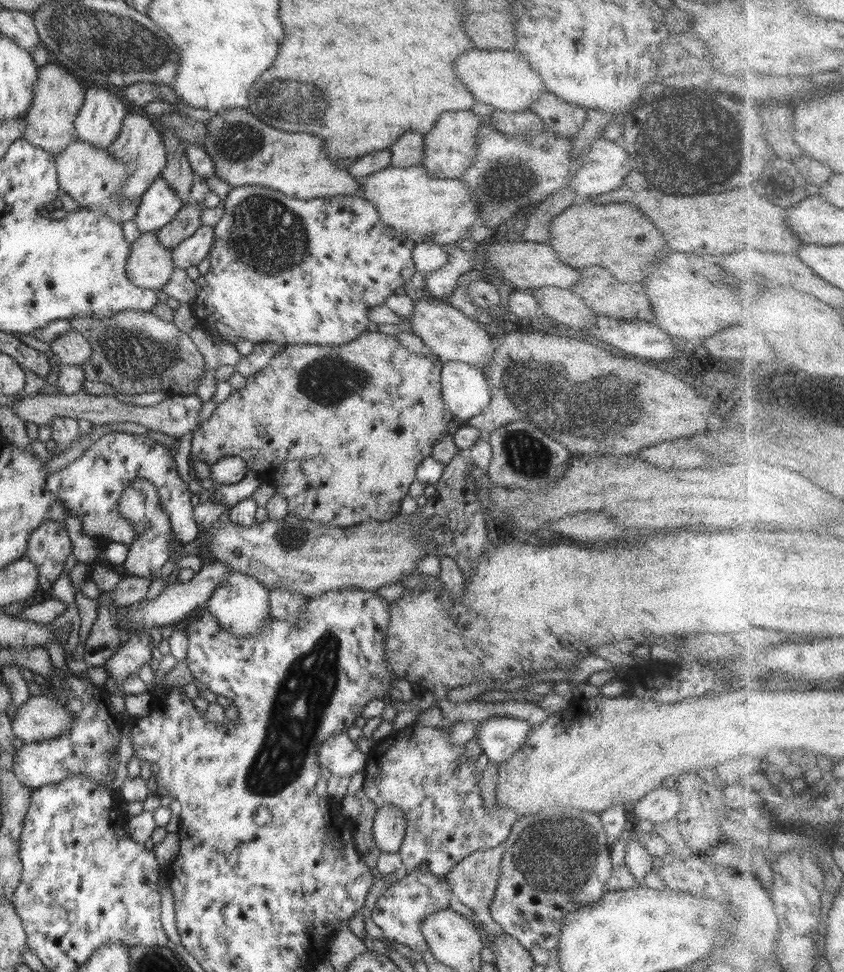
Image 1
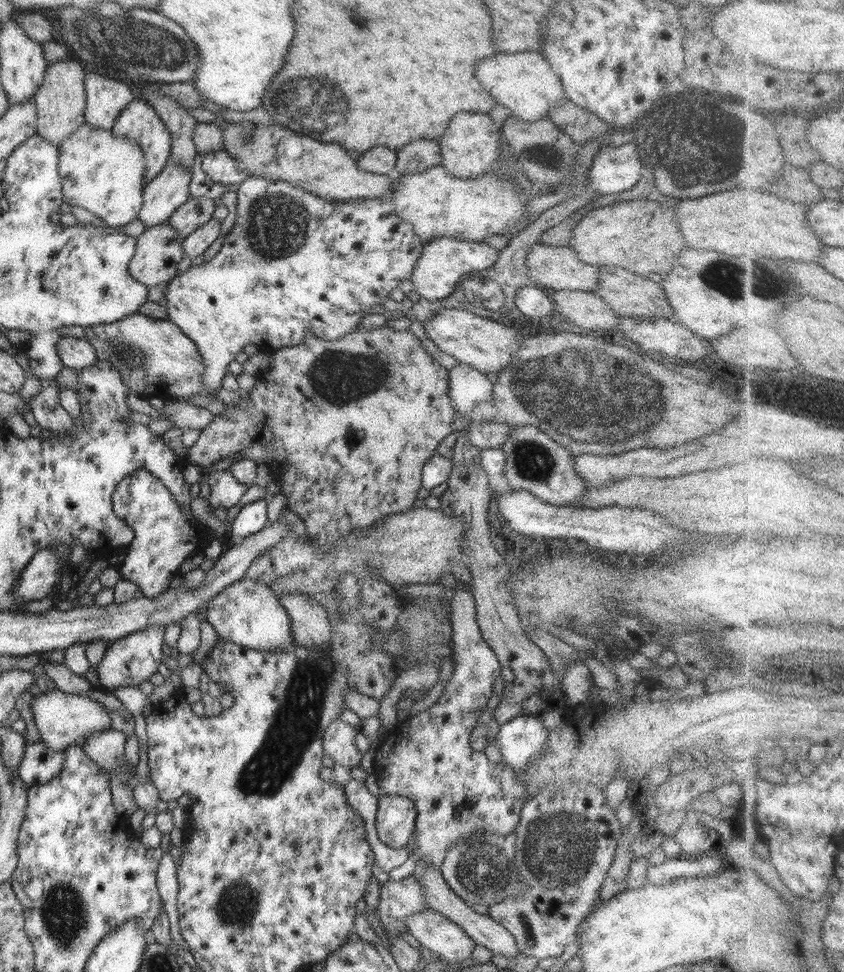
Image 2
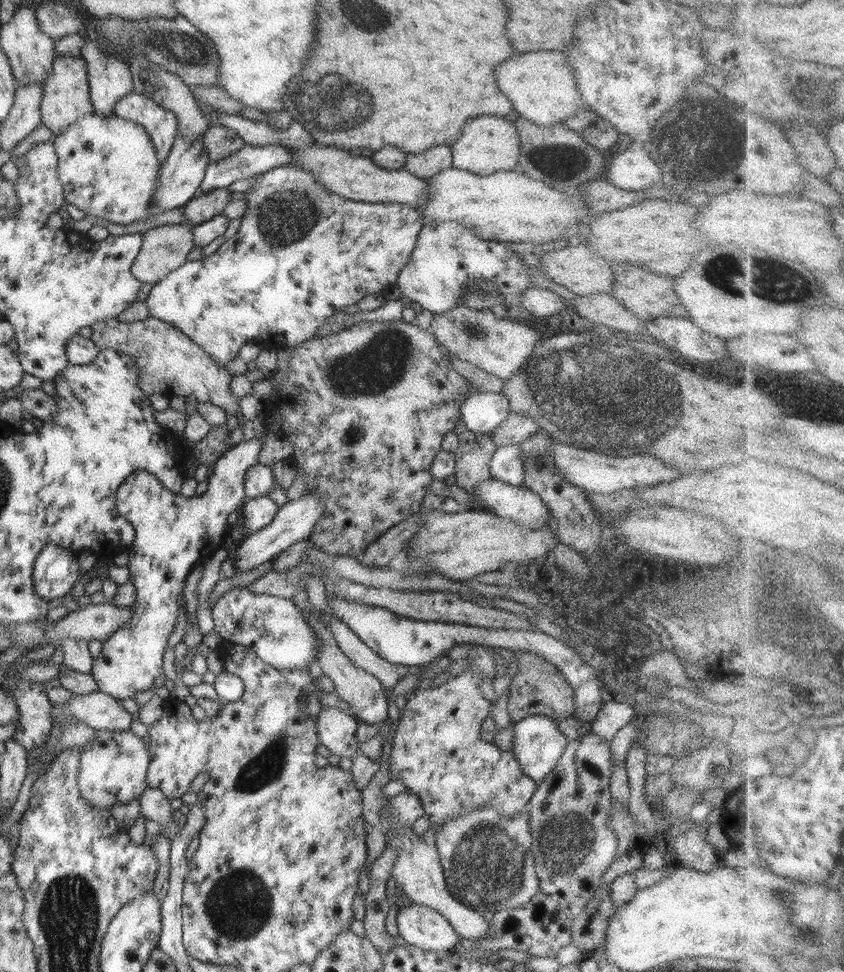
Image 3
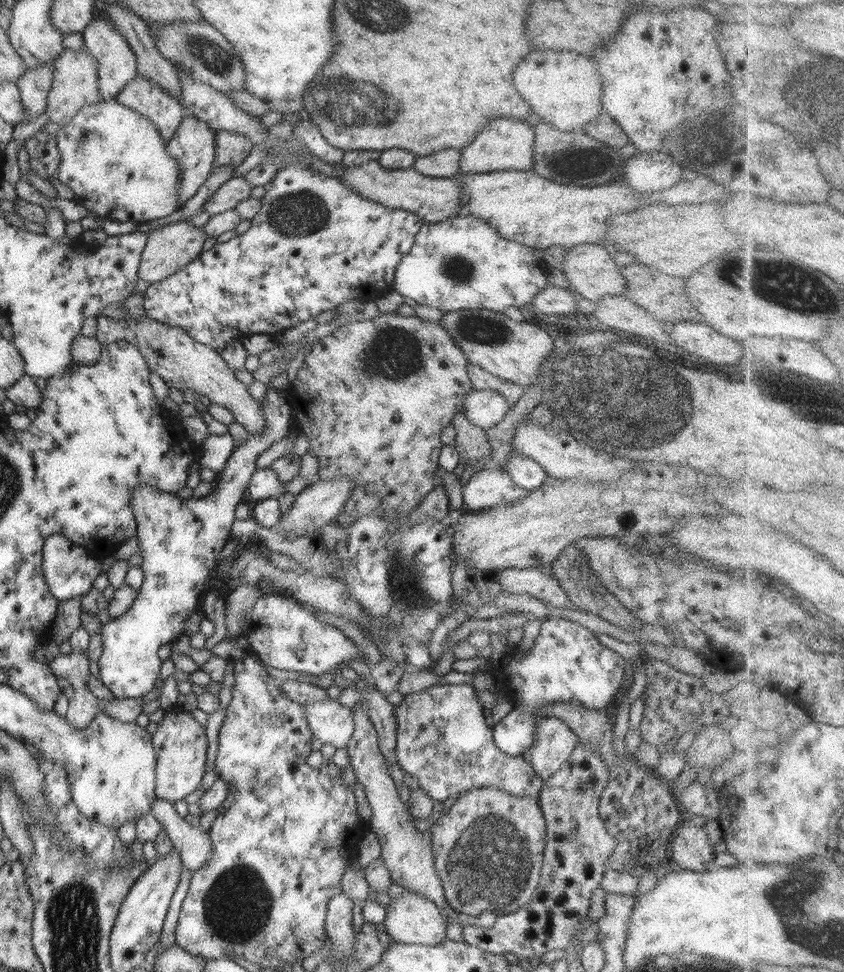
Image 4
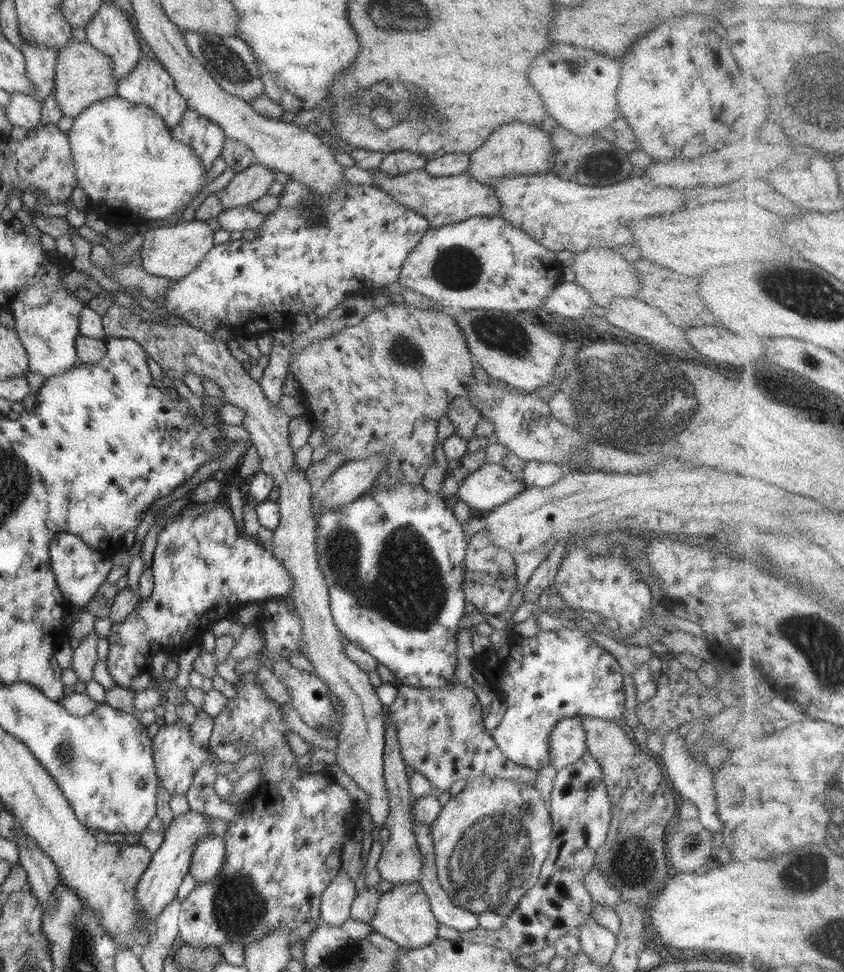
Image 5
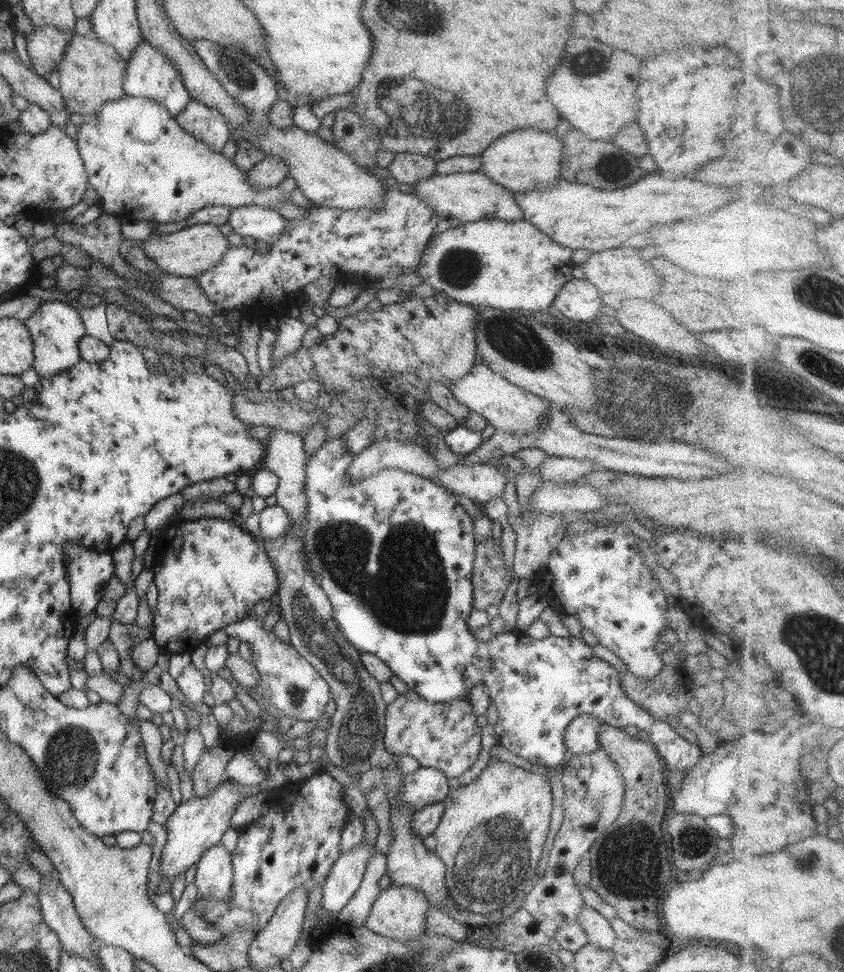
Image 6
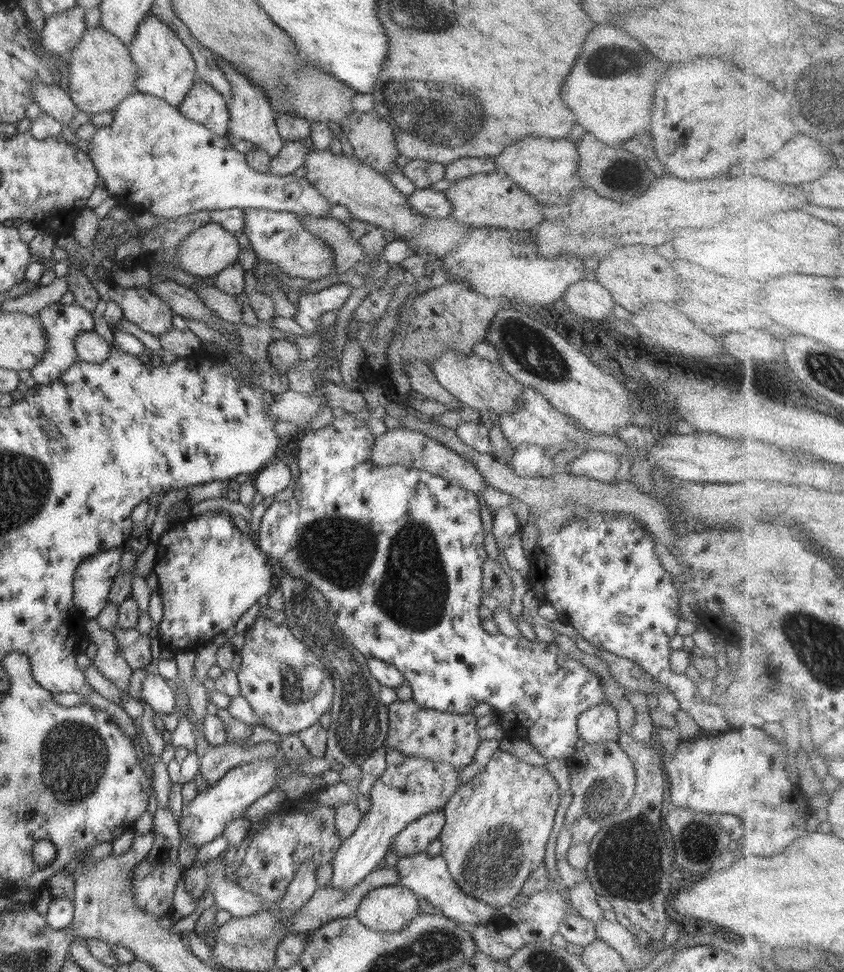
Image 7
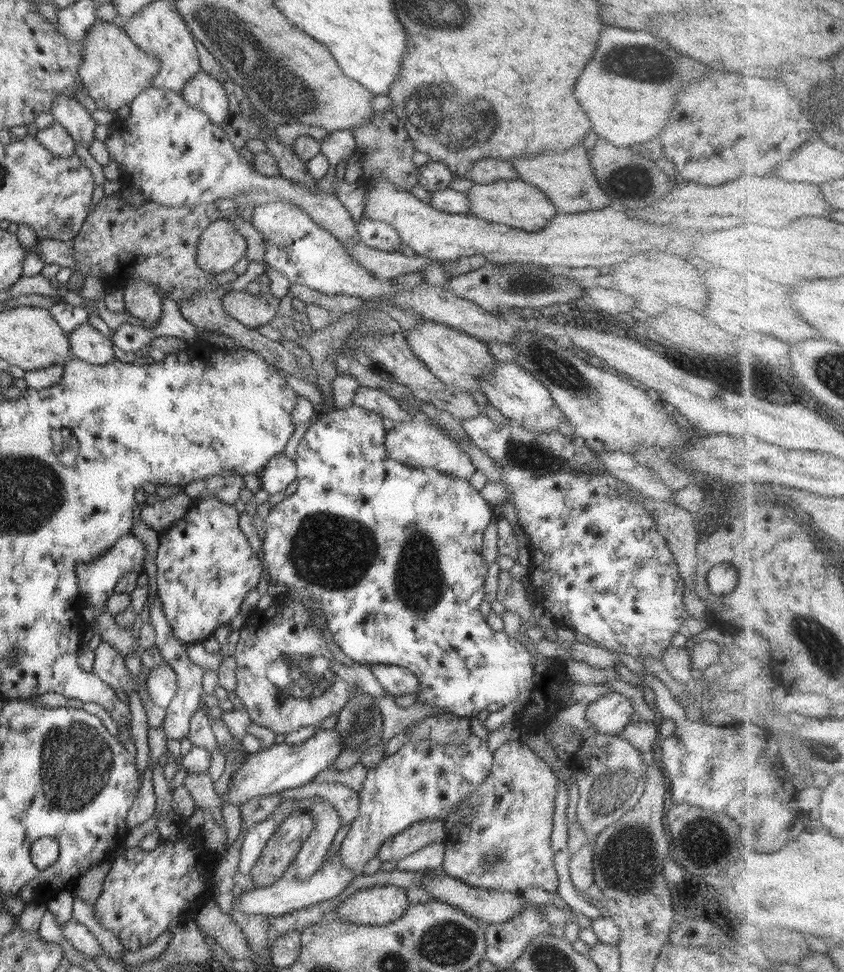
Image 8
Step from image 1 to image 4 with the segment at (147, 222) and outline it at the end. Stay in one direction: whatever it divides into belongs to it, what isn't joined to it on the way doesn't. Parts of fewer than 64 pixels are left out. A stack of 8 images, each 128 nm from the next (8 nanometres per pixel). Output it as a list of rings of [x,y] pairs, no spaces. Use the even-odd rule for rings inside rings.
[[[191,114],[186,115],[178,125],[174,136],[167,142],[166,148],[170,158],[177,160],[180,169],[179,187],[177,188],[177,200],[185,203],[206,182],[210,172],[215,167],[216,158],[216,131],[205,122],[198,120]]]

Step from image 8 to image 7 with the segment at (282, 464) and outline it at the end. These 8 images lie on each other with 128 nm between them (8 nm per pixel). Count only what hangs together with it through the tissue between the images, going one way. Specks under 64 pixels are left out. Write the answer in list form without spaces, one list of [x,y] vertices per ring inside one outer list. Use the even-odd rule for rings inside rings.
[[[279,459],[265,466],[252,479],[256,491],[262,497],[269,497],[285,490],[292,482],[292,472],[288,465]]]

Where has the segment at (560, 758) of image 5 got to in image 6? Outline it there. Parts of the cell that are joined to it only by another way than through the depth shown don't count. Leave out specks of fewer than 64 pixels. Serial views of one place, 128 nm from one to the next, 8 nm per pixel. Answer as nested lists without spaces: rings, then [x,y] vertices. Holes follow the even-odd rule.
[[[582,714],[568,723],[564,733],[564,745],[572,756],[590,754],[600,749],[597,732],[605,722],[595,716]]]

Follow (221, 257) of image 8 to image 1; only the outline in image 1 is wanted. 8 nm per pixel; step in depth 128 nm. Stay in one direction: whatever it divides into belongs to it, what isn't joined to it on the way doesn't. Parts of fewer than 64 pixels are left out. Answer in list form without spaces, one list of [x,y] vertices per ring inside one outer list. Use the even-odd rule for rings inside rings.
[[[155,232],[142,233],[131,243],[126,264],[128,280],[140,288],[161,290],[175,271],[172,251],[160,245]]]

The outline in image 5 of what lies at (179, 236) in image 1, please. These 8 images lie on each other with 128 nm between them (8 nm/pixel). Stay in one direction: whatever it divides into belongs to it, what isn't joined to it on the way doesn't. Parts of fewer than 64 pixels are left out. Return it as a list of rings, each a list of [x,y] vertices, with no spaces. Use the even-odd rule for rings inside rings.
[[[255,163],[236,173],[229,184],[220,192],[219,201],[224,209],[236,206],[246,206],[258,200],[268,192],[274,179],[271,168],[261,163]]]

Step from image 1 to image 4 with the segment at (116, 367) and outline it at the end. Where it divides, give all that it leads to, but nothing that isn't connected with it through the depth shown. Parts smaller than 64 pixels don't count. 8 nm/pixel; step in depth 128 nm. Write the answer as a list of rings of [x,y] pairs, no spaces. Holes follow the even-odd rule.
[[[100,314],[95,319],[97,327],[93,337],[100,344],[112,344],[116,341],[133,344],[148,363],[148,368],[156,372],[169,388],[193,390],[209,403],[227,408],[232,412],[235,421],[242,424],[252,436],[260,436],[264,432],[262,402],[256,401],[248,393],[248,387],[236,379],[234,371],[228,369],[228,365],[222,359],[221,352],[196,342],[182,328],[162,324],[150,317],[116,320]]]

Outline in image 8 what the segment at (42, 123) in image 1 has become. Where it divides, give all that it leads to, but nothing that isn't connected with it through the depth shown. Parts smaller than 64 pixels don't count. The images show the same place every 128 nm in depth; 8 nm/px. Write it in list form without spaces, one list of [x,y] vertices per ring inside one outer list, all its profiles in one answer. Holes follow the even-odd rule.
[[[96,21],[85,34],[81,43],[83,59],[78,69],[81,84],[90,98],[94,99],[96,109],[116,113],[124,105],[130,105],[137,94],[151,86],[151,80],[160,70],[160,61],[147,54],[132,43],[125,28],[116,22]]]

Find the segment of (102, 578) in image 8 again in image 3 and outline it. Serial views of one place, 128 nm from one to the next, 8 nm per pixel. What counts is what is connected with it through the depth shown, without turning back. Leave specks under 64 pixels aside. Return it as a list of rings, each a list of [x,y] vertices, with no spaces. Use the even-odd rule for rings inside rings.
[[[49,542],[36,557],[32,585],[34,593],[44,601],[53,601],[68,596],[72,587],[79,587],[80,576],[78,554]]]

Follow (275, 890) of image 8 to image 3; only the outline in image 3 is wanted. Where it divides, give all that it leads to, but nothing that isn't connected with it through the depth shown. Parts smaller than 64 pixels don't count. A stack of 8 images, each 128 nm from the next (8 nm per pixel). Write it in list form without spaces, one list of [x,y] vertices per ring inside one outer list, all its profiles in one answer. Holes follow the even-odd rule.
[[[146,787],[138,798],[143,817],[160,824],[161,828],[167,832],[167,842],[170,842],[181,833],[181,830],[178,822],[173,823],[171,819],[170,815],[174,809],[170,807],[168,800],[169,798],[166,798],[160,789],[152,787]]]

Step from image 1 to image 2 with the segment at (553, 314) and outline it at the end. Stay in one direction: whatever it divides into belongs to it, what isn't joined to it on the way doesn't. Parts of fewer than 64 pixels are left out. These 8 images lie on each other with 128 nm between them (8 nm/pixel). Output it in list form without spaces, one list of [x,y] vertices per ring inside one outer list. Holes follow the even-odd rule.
[[[573,290],[549,291],[555,311],[562,313],[570,322],[582,328],[614,328],[622,316],[614,314],[602,298],[591,292]]]

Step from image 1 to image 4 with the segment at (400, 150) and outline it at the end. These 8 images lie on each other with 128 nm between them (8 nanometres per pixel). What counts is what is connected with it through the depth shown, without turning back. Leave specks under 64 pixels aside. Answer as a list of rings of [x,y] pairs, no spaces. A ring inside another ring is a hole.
[[[446,149],[432,154],[416,157],[413,169],[430,178],[451,178],[459,172],[461,151]]]

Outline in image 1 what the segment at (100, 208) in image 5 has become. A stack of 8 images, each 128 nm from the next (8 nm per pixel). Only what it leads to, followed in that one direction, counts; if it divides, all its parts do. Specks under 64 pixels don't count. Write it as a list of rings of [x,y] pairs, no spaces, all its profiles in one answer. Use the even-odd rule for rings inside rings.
[[[77,139],[56,154],[55,161],[59,190],[71,196],[80,207],[100,207],[109,219],[120,224],[133,220],[138,201],[127,202],[119,198],[119,190],[125,181],[125,162],[110,156],[106,148],[94,148],[91,144]]]

